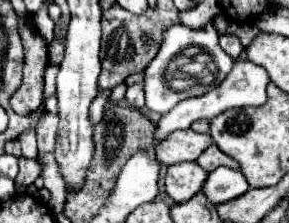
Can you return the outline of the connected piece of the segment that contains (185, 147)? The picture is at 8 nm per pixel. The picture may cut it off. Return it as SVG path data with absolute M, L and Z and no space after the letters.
M193 129L187 131L173 131L167 139L161 139L155 145L155 157L163 165L173 165L181 161L197 161L197 157L211 145L211 135L195 133Z

